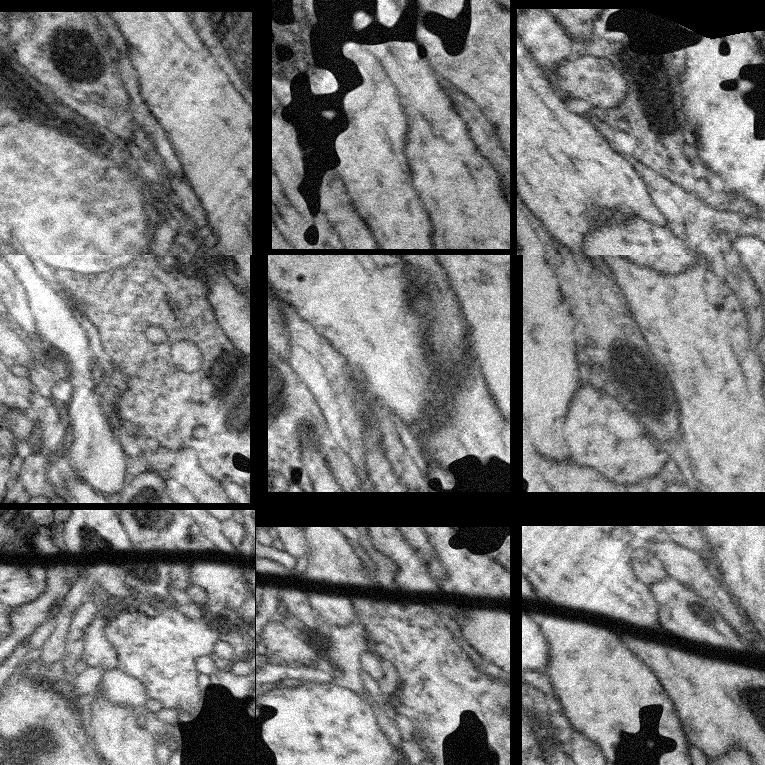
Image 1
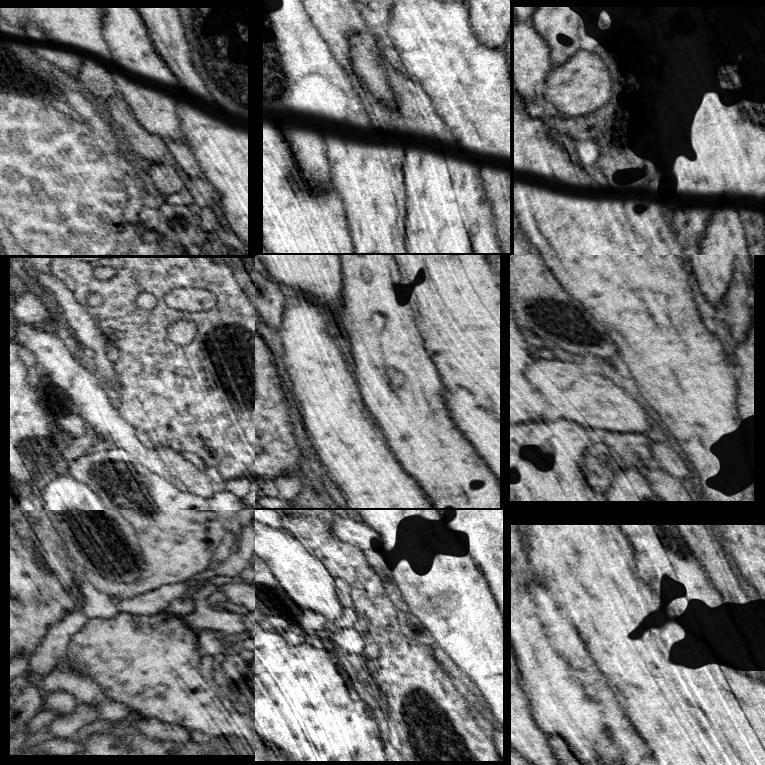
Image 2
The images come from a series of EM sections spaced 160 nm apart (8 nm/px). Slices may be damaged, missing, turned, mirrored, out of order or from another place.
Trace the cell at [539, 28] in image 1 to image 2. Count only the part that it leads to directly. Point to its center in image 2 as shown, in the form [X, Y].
[526, 59]

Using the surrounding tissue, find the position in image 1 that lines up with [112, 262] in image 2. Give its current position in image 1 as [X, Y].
[95, 272]

